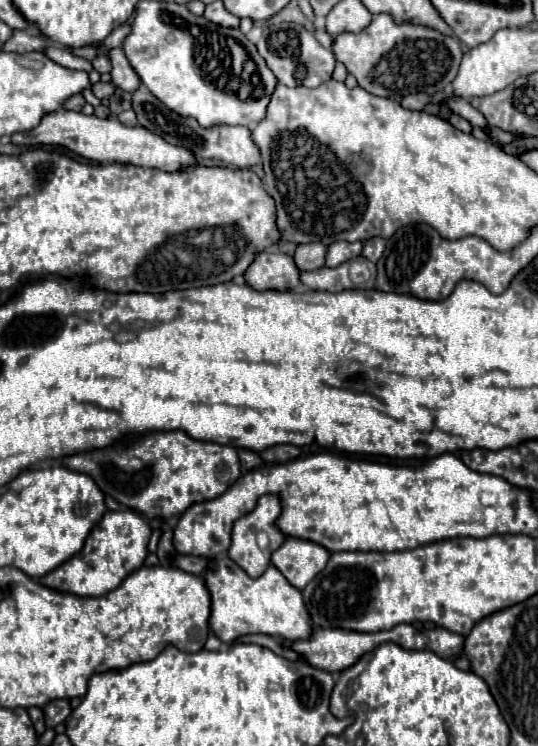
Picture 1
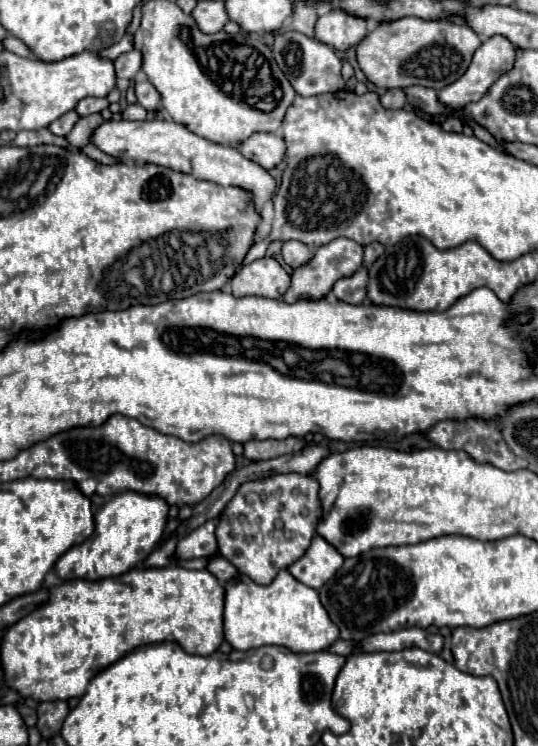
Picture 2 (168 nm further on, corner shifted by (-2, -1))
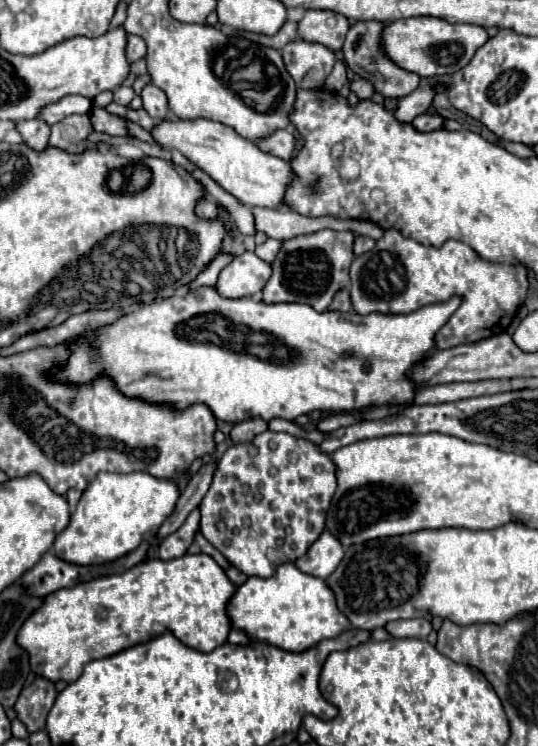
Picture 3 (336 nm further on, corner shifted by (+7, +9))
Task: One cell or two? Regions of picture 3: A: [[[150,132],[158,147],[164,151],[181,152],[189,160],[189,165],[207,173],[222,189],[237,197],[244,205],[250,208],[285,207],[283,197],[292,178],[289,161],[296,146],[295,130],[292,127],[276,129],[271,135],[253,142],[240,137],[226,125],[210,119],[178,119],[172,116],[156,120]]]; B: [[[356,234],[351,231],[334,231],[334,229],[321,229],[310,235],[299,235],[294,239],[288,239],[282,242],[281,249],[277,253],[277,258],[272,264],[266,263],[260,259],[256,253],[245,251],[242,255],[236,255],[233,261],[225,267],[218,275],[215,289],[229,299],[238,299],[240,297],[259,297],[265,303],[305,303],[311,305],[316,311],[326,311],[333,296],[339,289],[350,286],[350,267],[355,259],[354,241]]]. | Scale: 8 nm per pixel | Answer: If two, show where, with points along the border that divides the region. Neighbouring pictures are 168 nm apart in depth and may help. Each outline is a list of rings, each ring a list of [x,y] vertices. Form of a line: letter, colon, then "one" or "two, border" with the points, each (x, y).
A: two, border (256, 142), (255, 144), (260, 150), (288, 161)
B: two, border (272, 264), (272, 273), (261, 290), (260, 295)

